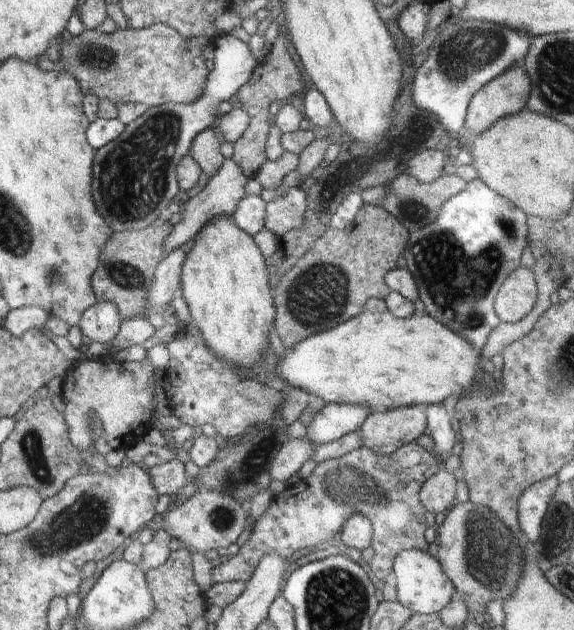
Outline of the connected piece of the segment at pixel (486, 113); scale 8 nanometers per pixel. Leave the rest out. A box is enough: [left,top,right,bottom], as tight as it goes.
[464,60,531,135]

